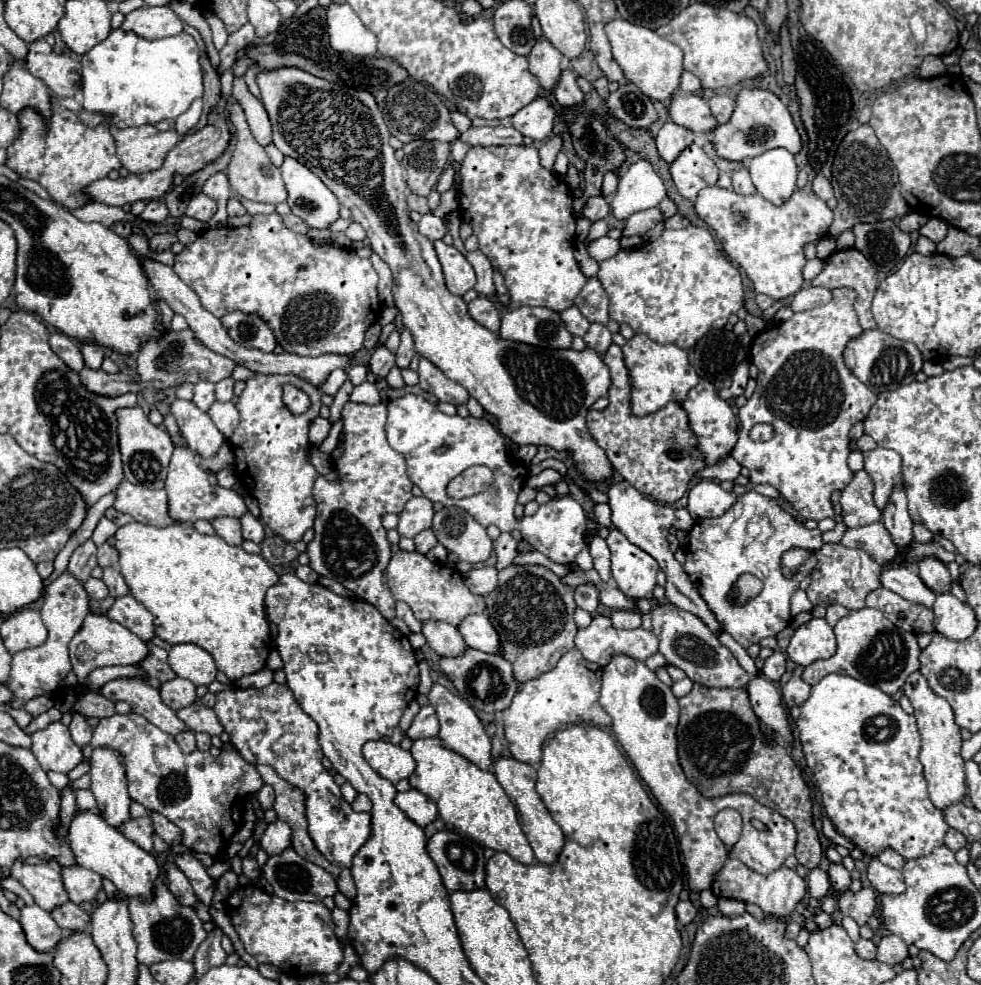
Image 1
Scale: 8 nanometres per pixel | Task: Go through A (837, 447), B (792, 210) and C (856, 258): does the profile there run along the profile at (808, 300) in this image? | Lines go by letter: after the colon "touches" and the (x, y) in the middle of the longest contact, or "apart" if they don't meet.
A: touches (817, 305)
B: touches (797, 291)
C: touches (820, 286)

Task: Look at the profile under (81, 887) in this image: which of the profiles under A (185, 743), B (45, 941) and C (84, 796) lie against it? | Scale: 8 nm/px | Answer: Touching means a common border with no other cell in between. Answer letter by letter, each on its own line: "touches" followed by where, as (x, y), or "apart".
A: apart
B: apart
C: apart

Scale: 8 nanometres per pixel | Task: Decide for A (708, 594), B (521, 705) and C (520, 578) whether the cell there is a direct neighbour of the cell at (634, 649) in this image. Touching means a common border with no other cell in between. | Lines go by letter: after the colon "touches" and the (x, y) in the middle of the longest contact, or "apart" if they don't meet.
A: apart
B: touches (587, 659)
C: touches (573, 639)

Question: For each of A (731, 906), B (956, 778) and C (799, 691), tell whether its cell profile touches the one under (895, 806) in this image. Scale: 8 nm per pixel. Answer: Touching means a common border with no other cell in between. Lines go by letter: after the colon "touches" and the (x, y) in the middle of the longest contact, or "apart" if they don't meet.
A: apart
B: touches (923, 766)
C: touches (807, 698)

